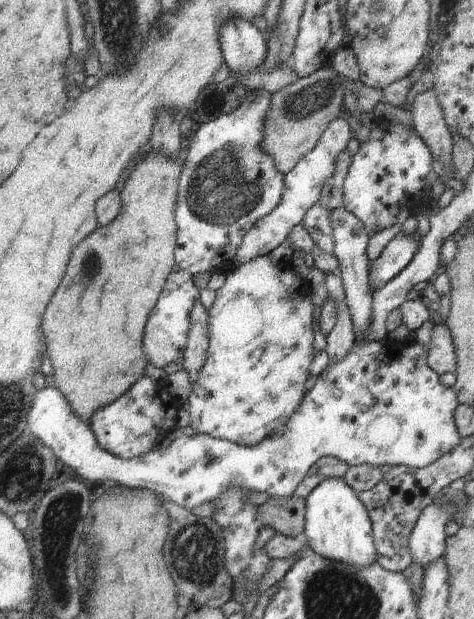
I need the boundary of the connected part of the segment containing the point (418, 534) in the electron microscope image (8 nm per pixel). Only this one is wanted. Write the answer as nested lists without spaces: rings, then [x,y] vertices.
[[[429,507],[418,517],[410,534],[408,546],[413,562],[422,569],[443,556],[446,542],[446,525],[454,520],[446,508]]]

